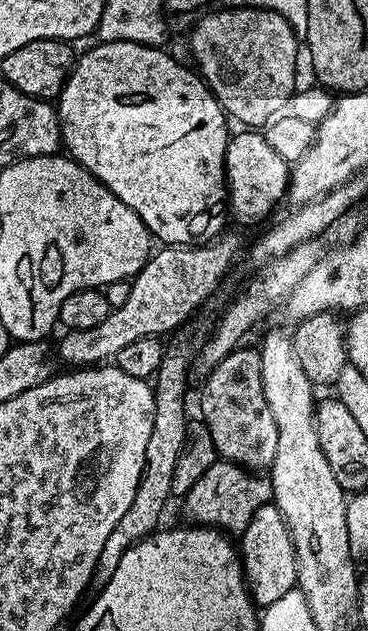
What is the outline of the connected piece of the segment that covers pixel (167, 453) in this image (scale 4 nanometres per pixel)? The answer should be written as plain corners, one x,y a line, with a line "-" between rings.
178,344
175,348
167,347
158,375
153,377
154,421
152,438
148,438
148,450
144,450
144,470
140,474
140,482
136,486
136,498
132,498
132,506
128,506
124,518
116,522
116,530
108,534
108,542
104,542
104,550
100,550
98,566
92,577
95,585
106,584
126,551
136,542
143,540
145,536
149,536
163,523
161,520
166,512
166,503
172,500
172,474
176,470
176,458
180,458
186,445
188,431
186,379
190,376
190,364
192,368
192,352
190,356
188,345

